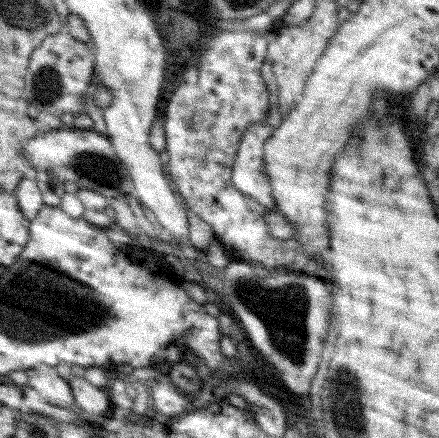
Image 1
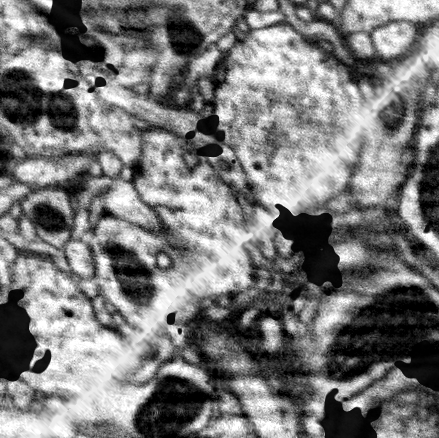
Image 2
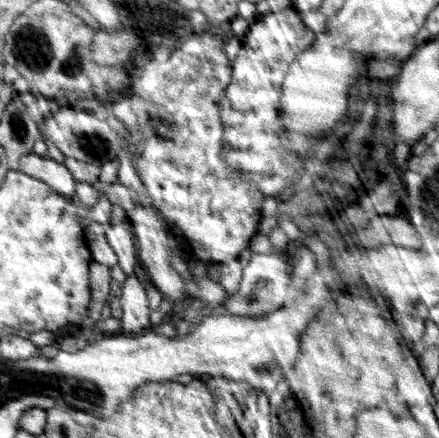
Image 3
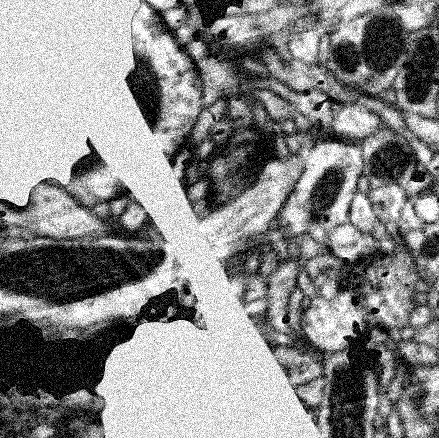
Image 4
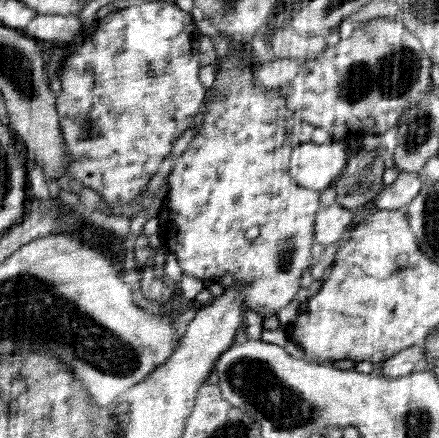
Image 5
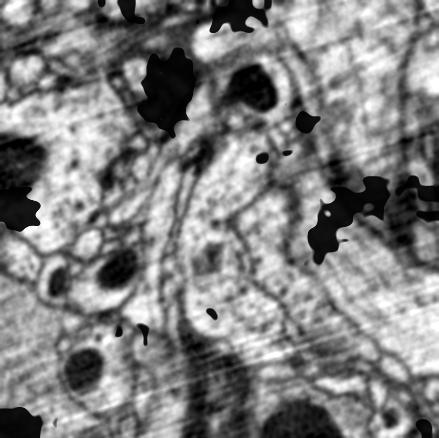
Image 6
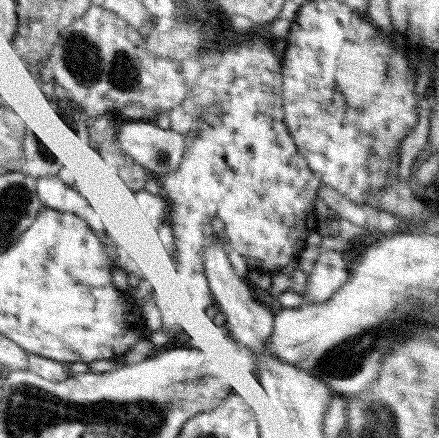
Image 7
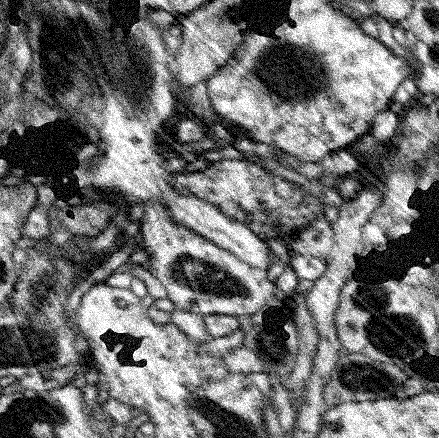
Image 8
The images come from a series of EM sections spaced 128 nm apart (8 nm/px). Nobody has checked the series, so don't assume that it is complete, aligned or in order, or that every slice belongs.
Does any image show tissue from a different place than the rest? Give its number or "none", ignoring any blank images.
none

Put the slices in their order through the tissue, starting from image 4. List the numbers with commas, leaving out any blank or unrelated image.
4, 8, 2, 5, 7, 3, 6, 1

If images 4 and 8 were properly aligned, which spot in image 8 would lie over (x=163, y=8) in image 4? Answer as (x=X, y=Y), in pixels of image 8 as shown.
(x=391, y=104)

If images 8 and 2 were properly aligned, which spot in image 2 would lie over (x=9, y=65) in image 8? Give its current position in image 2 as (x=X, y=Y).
(x=393, y=387)

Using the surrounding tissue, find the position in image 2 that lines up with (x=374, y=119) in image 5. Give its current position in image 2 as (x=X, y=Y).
(x=41, y=152)

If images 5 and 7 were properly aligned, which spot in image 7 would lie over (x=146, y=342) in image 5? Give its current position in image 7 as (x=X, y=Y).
(x=320, y=339)

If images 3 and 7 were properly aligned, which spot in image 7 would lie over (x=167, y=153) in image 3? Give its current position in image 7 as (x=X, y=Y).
(x=222, y=156)

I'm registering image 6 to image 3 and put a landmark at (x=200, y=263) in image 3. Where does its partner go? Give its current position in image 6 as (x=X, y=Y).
(x=214, y=128)

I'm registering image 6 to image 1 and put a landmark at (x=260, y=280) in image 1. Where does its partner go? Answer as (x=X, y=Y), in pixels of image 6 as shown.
(x=230, y=123)

